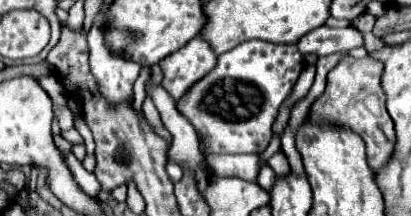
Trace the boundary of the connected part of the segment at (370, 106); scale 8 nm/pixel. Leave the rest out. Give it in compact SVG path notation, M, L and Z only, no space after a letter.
M343 55L343 59L329 71L327 89L323 97L311 105L311 115L309 115L311 121L315 123L347 125L355 133L359 133L367 145L367 161L373 171L375 167L379 165L383 167L383 163L387 163L395 147L395 133L393 133L395 129L385 109L381 73L383 73L383 63L379 63L379 59L367 55L363 61L355 61L349 55Z

